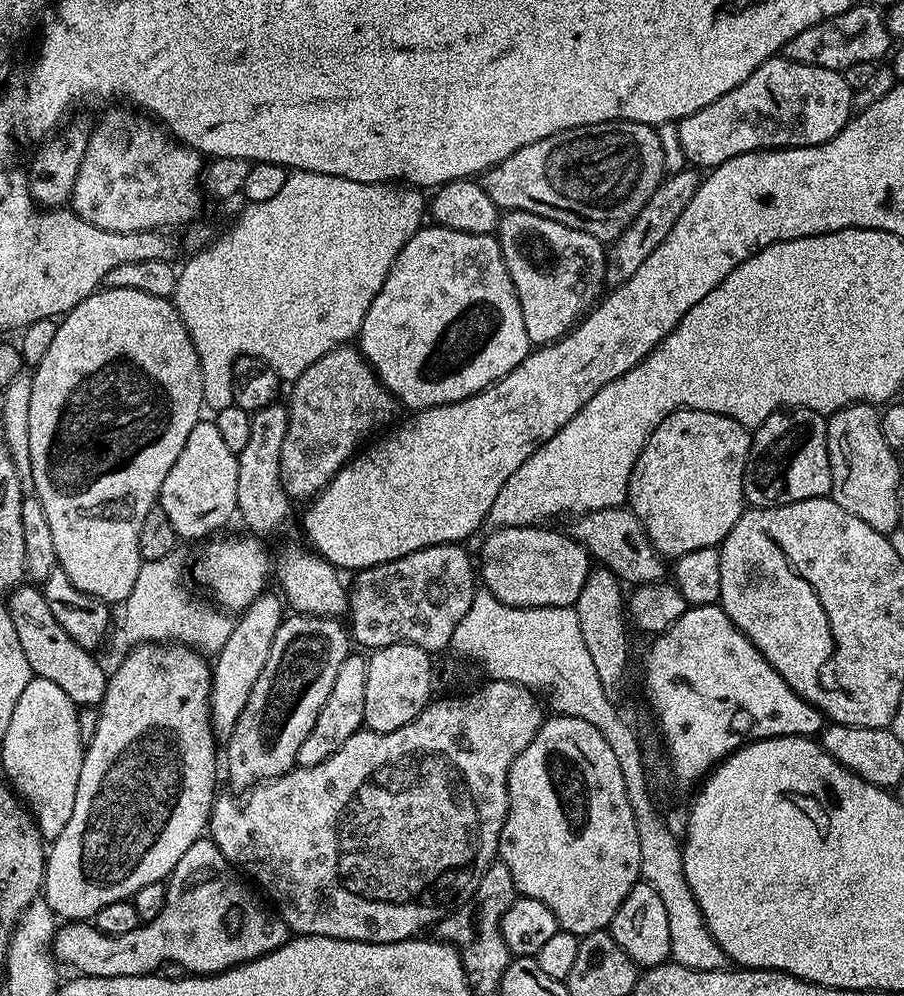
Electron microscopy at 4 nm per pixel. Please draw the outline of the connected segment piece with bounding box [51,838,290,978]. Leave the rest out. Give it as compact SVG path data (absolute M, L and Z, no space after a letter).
M211 838L198 839L190 850L186 850L186 854L182 854L182 858L178 858L178 866L167 877L166 906L162 906L162 914L158 914L158 918L141 923L139 928L129 932L114 933L106 932L92 922L64 922L57 927L52 938L51 951L61 965L69 964L81 976L98 978L147 976L155 973L156 968L167 960L178 962L188 974L198 976L214 976L227 968L237 968L281 948L290 939L290 929L275 911L267 912L236 875L237 869Z

